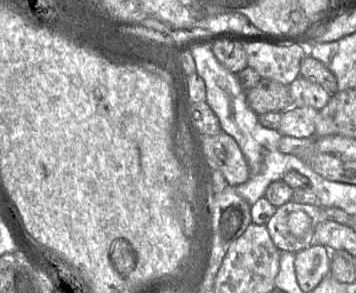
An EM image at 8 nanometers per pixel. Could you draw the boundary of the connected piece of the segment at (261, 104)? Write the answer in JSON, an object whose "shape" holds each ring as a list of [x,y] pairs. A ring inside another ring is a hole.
{"shape":[[[261,78],[255,87],[246,91],[246,100],[258,115],[291,107],[288,86],[267,78]]]}

